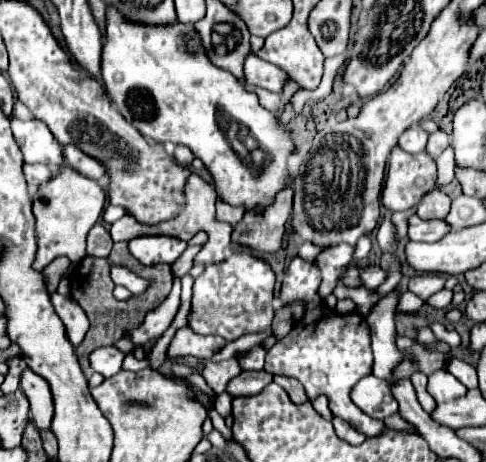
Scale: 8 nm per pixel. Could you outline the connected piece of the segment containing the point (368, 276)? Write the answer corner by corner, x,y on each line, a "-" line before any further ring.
359,268
359,280
363,288
377,288
381,280
385,278
383,270
371,270
371,268

